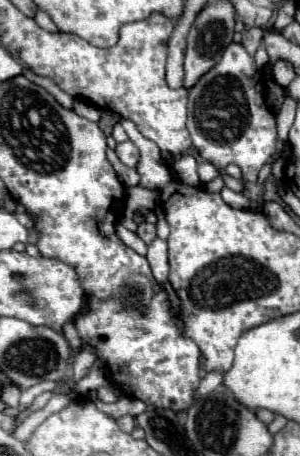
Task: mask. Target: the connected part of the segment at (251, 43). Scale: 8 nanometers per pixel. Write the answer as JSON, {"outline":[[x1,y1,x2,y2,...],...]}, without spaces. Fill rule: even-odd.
{"outline":[[245,29,241,45,247,49,249,55,253,55,257,51,257,47,261,45,261,39,263,39,263,31,261,29]]}

